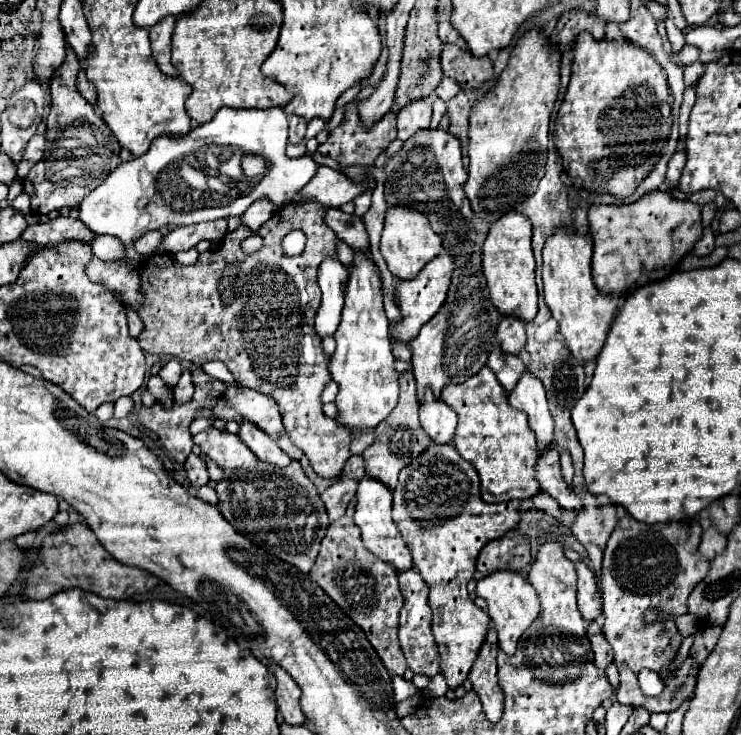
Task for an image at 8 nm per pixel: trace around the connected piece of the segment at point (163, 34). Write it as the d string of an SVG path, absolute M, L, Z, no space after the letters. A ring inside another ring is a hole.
M167 15L161 21L157 21L153 25L153 29L149 29L153 57L159 65L159 69L163 69L163 73L167 73L171 77L177 75L177 71L173 69L173 63L171 63L171 35L173 35L175 21L177 19L173 15Z

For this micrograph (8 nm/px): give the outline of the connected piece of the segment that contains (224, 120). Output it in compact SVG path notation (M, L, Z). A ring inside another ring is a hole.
M223 107L209 123L197 125L185 135L157 137L145 155L119 163L117 169L79 203L79 219L97 235L113 235L121 239L127 247L127 257L139 261L139 253L131 249L131 243L151 229L165 225L195 225L201 221L243 215L249 205L261 197L269 197L277 207L283 207L297 189L309 183L319 167L309 155L297 159L285 155L287 127L289 121L281 107ZM229 147L261 155L265 159L265 173L253 181L223 175L219 171L219 155L221 149Z

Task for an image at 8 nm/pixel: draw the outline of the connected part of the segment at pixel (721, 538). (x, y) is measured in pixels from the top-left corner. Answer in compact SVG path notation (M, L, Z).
M713 527L705 529L699 543L699 555L705 557L707 561L713 561L713 557L717 557L723 549L725 549L725 535L717 533L717 529Z

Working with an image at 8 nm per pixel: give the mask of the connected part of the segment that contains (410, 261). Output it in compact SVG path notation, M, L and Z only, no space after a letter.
M389 207L385 213L385 227L381 235L381 253L393 277L397 279L413 279L433 257L441 251L441 237L431 229L427 217L413 209L405 207Z

